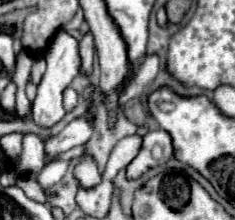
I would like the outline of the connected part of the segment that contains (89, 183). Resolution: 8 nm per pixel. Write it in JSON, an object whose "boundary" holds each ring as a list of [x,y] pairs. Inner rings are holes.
{"boundary":[[[88,156],[80,158],[80,164],[76,166],[74,174],[76,174],[79,186],[84,186],[84,188],[92,188],[92,186],[102,182],[102,174],[98,172],[96,162],[92,158],[88,158]]]}

